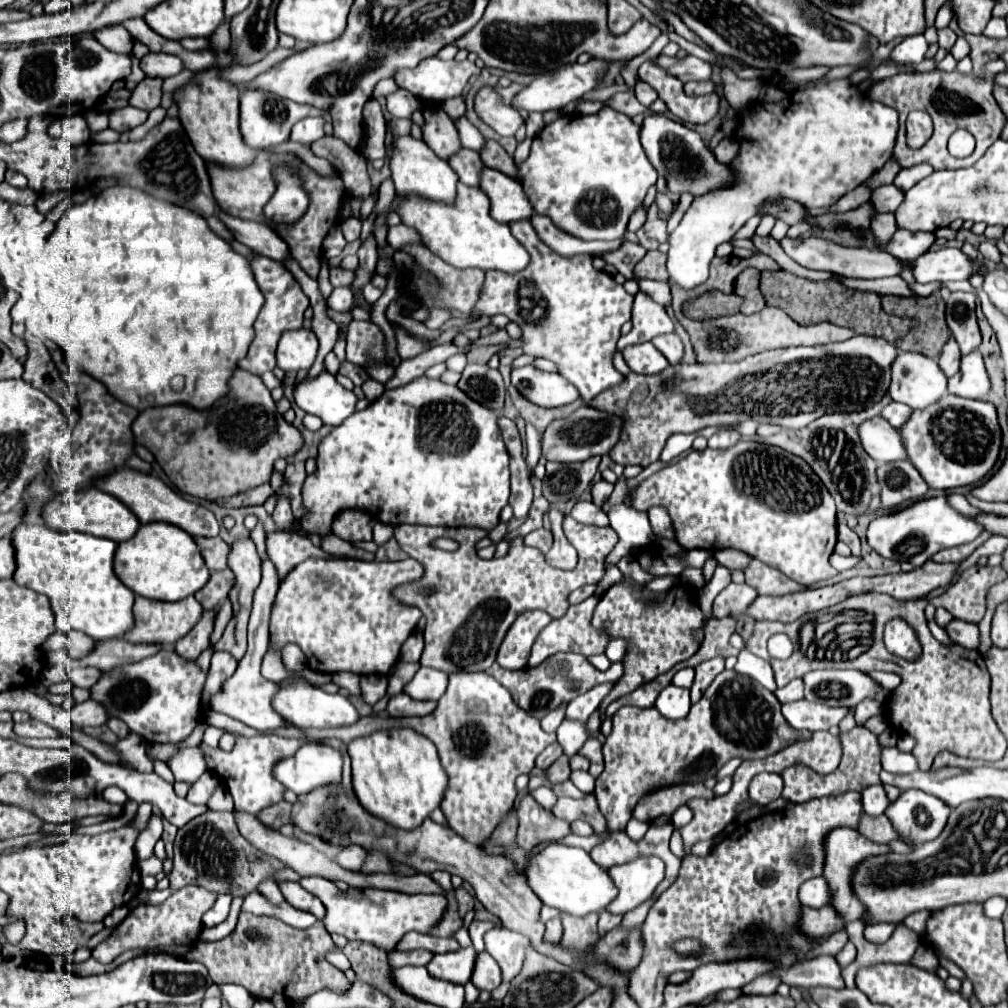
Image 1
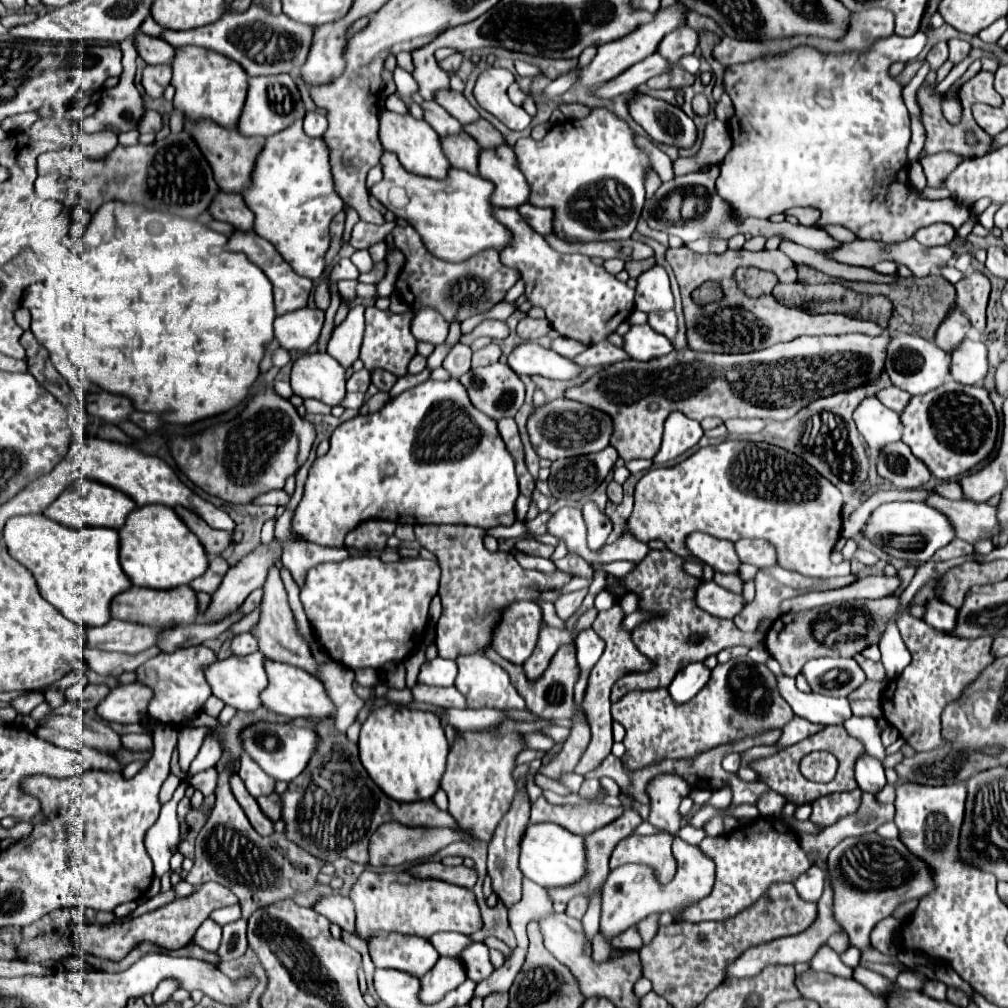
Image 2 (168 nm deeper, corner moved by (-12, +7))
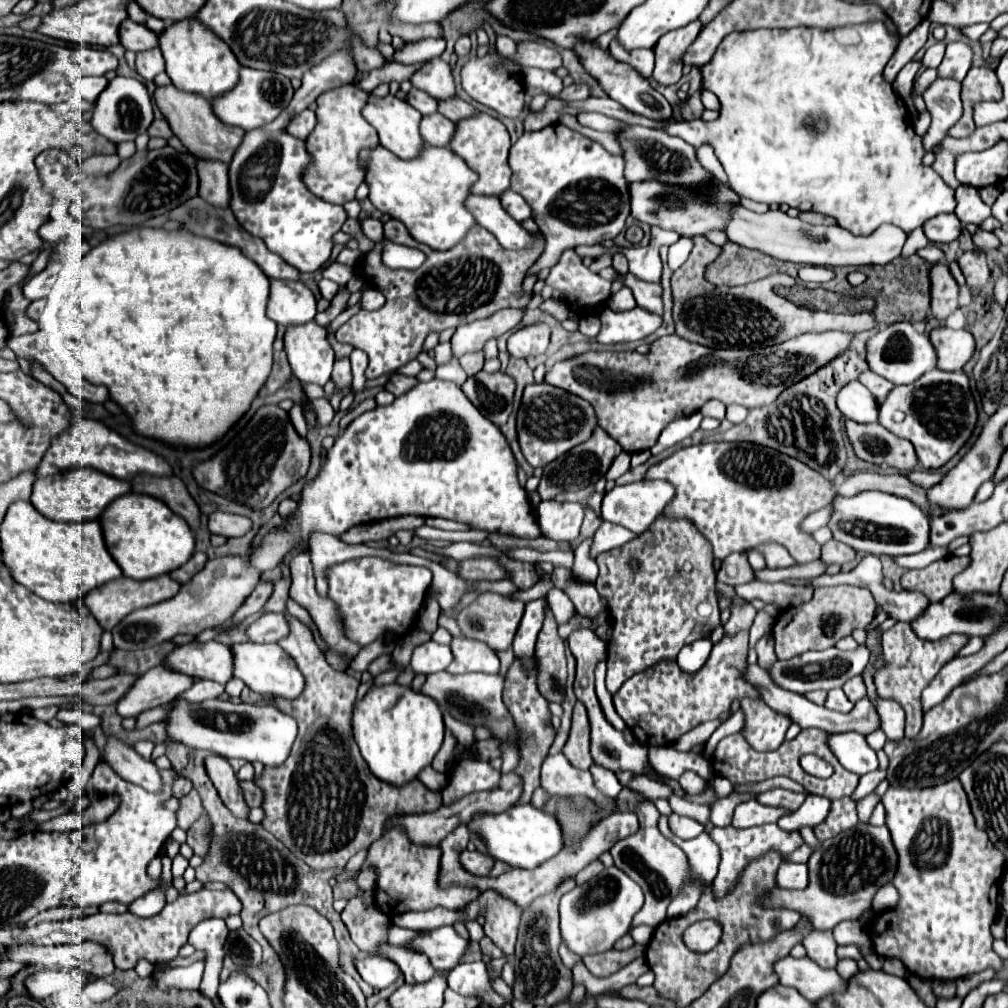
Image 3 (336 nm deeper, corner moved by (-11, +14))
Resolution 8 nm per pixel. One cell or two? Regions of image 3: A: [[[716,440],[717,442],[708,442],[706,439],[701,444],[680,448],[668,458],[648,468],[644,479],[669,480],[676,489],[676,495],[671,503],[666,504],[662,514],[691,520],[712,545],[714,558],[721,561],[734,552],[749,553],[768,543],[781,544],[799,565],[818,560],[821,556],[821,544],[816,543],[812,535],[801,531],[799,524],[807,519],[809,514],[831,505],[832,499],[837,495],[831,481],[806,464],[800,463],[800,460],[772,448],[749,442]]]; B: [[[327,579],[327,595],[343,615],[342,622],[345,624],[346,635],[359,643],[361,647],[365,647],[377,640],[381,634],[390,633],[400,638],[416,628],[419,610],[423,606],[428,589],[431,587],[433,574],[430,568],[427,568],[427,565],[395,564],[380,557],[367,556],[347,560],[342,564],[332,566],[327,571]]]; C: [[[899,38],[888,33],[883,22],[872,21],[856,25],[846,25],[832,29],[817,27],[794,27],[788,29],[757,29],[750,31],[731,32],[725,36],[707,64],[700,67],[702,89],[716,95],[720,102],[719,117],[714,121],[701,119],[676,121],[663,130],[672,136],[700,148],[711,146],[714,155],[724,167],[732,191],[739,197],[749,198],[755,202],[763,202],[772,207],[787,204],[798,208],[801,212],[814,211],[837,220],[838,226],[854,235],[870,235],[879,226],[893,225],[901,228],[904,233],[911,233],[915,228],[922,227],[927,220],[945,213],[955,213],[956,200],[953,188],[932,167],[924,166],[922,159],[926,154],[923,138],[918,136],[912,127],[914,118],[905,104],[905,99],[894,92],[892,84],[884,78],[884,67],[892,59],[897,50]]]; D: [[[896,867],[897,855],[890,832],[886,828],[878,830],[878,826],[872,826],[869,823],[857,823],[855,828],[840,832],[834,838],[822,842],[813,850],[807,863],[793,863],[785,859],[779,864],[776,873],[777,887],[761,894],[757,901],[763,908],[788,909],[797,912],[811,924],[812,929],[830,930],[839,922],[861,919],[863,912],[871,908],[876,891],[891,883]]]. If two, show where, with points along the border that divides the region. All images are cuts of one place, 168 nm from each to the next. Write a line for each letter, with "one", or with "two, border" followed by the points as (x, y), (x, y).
A: one
B: one
C: one
D: two, border (807, 863), (807, 884), (804, 887), (801, 889), (777, 887)

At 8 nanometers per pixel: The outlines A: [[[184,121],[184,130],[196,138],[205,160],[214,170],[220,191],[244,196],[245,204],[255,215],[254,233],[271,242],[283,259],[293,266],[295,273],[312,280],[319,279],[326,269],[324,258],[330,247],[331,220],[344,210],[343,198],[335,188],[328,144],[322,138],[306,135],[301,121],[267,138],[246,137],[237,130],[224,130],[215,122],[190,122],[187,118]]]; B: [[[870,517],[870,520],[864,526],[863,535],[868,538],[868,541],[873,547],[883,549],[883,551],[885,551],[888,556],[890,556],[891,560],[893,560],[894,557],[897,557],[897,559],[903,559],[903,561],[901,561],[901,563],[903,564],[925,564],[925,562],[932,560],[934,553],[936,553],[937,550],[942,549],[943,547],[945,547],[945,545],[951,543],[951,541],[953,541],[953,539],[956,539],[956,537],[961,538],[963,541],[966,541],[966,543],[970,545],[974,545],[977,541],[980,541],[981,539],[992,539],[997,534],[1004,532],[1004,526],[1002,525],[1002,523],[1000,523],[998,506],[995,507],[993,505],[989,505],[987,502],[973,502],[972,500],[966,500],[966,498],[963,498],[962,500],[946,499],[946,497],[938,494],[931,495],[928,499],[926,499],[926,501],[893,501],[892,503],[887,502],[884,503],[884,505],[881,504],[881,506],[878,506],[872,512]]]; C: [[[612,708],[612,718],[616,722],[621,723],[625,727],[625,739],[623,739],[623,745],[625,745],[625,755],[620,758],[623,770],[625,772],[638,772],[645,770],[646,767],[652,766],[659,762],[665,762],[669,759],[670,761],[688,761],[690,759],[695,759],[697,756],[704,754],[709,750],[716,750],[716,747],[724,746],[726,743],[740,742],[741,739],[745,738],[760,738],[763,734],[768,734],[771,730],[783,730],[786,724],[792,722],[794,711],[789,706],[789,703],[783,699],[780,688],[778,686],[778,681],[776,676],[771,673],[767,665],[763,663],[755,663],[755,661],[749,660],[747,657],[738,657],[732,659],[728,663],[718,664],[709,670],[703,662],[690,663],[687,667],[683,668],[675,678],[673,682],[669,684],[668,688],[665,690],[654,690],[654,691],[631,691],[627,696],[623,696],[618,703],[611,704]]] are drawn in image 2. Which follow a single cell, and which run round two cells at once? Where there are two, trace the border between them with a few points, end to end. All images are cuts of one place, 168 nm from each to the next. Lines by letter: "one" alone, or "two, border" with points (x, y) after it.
A: two, border (266, 138), (252, 170), (251, 184), (243, 194)
B: two, border (925, 501), (941, 510), (948, 517), (957, 536)
C: two, border (711, 671), (707, 682), (697, 694), (684, 703), (675, 703), (667, 690), (668, 688)

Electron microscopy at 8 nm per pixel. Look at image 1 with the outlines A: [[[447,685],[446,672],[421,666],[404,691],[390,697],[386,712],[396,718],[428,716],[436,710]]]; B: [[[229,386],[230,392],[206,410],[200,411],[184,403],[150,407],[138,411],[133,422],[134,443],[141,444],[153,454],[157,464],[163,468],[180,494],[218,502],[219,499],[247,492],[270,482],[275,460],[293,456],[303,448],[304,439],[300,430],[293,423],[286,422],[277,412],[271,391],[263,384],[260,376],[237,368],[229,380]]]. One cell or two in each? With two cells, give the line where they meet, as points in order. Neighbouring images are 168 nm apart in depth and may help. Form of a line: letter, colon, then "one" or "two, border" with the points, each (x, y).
A: two, border (403, 691), (414, 699), (437, 701)
B: one

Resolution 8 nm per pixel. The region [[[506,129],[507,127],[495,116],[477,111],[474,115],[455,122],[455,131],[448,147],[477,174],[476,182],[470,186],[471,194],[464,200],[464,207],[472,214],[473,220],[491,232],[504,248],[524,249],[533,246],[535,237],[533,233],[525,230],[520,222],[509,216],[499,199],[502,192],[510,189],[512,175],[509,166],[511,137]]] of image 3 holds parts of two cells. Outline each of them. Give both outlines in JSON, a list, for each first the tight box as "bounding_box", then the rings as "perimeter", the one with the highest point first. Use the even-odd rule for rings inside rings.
[{"bounding_box":[448,112,512,197],"perimeter":[[[484,112],[475,113],[468,118],[455,122],[455,131],[448,147],[460,156],[474,173],[477,180],[470,186],[471,194],[500,197],[502,192],[510,189],[512,170],[509,166],[511,137],[507,127],[495,116]]]},{"bounding_box":[464,194,533,249],"perimeter":[[[469,194],[464,200],[464,207],[472,214],[473,220],[491,232],[504,248],[524,249],[533,246],[533,233],[509,216],[500,204],[499,197]]]}]

